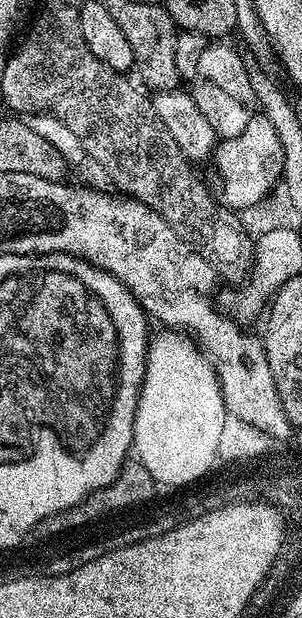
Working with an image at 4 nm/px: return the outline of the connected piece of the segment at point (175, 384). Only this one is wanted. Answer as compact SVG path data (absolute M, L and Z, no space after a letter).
M160 332L164 334L153 333L150 341L146 346L146 357L144 359L144 382L140 385L140 399L136 405L136 415L134 416L134 432L132 433L132 444L134 447L135 457L146 468L146 472L150 472L150 476L161 487L164 486L180 486L179 488L187 488L191 479L197 481L204 480L208 474L208 469L212 466L212 461L217 461L218 440L221 439L221 431L223 422L227 420L229 413L224 409L224 401L222 400L222 392L220 391L220 382L216 378L216 370L212 367L212 363L199 349L194 348L194 342L187 333L184 332Z

